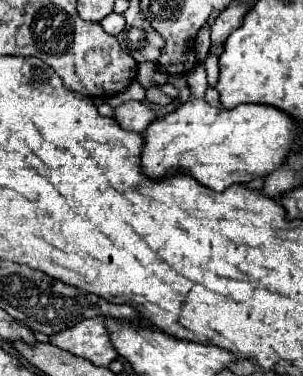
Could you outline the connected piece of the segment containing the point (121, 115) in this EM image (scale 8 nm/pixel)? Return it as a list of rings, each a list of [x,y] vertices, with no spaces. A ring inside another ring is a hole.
[[[127,101],[115,109],[115,119],[123,125],[123,129],[143,133],[157,119],[157,115],[149,103]]]

